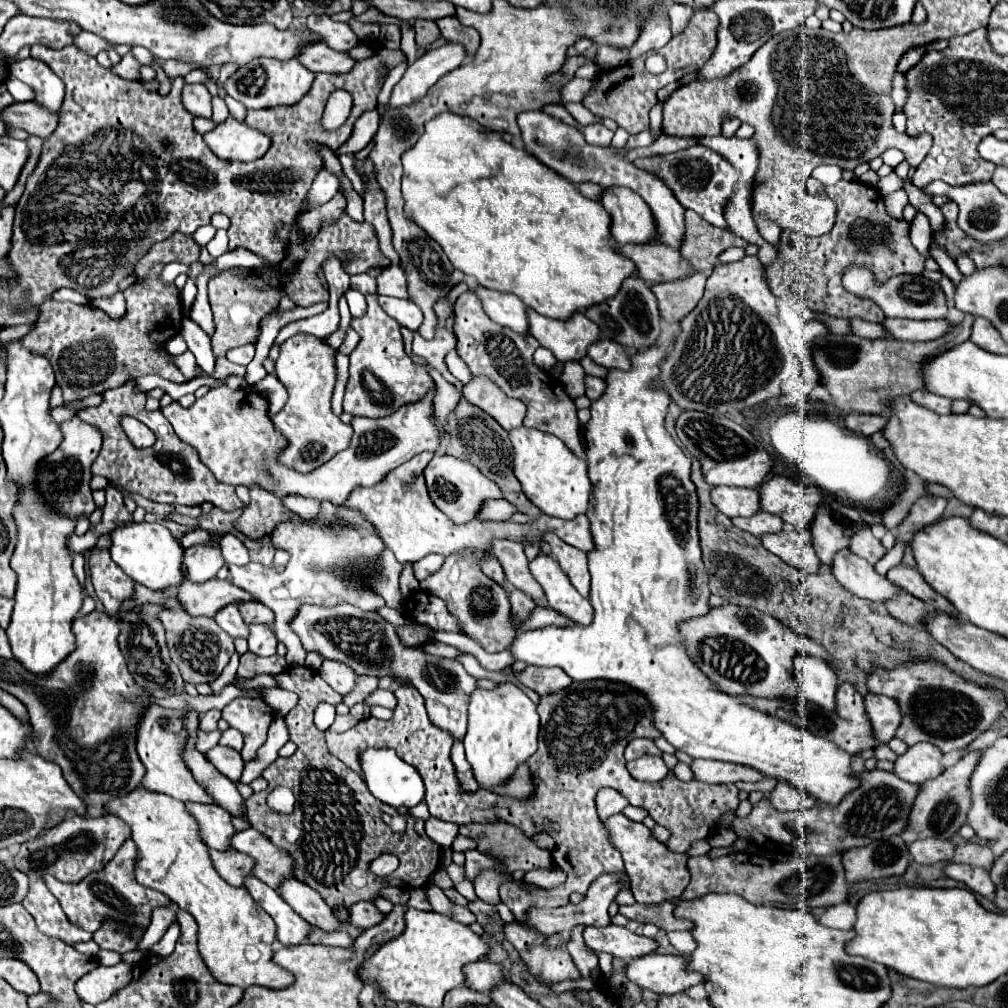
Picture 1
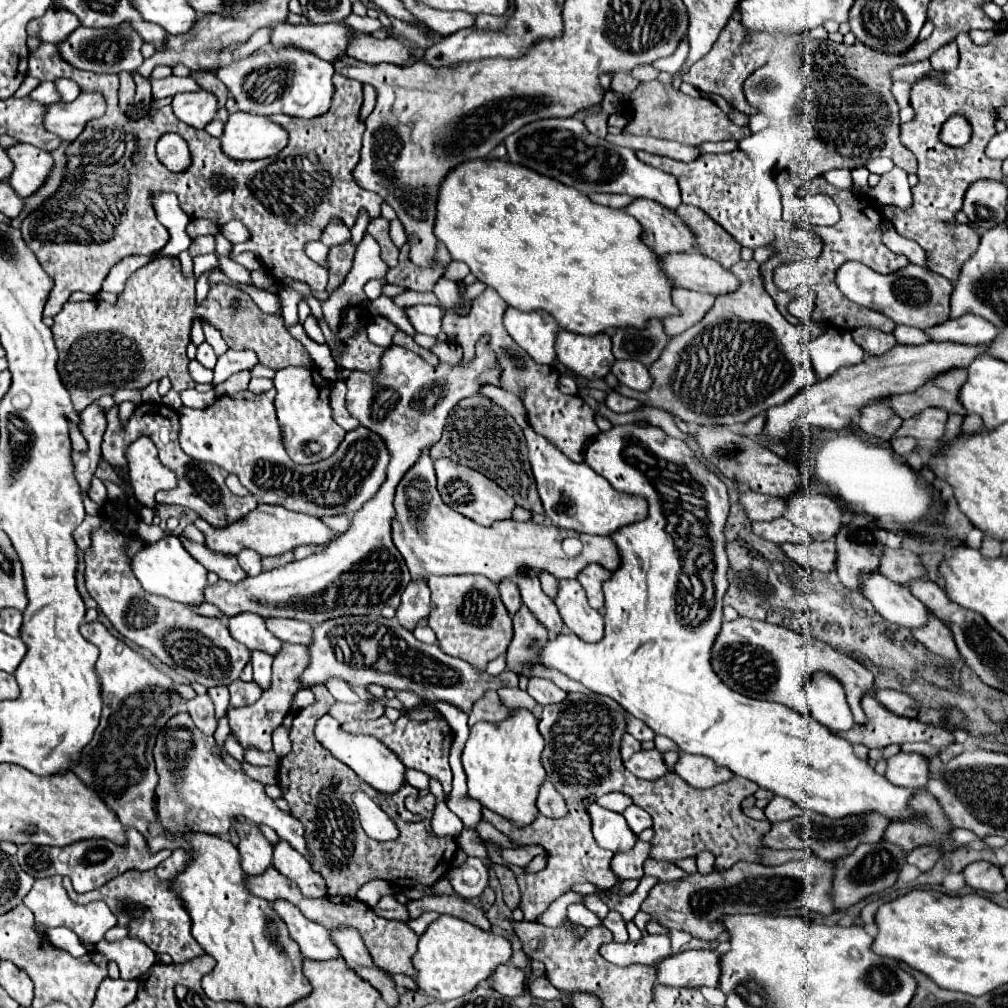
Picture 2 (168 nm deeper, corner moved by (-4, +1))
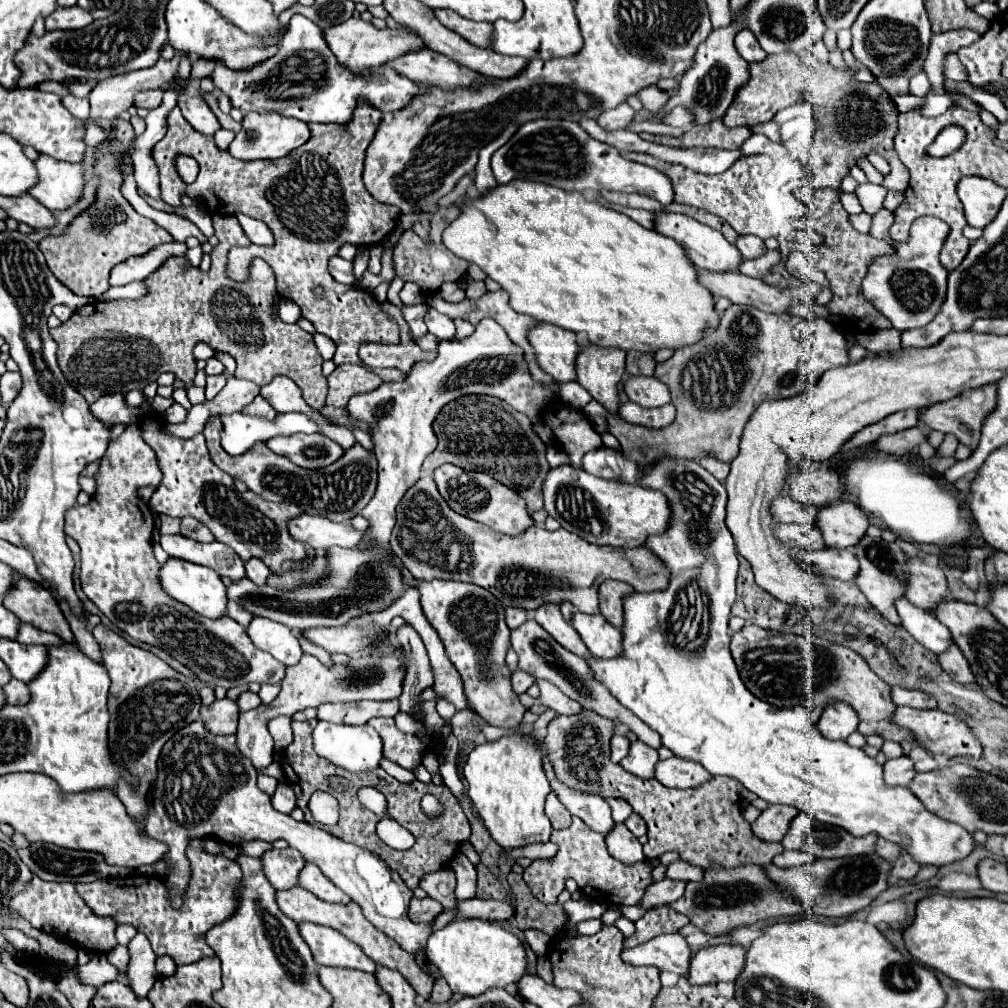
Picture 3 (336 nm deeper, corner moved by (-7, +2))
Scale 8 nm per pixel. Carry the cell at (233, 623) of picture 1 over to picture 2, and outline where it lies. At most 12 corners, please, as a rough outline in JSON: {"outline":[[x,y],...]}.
{"outline":[[253,613],[229,617],[231,635],[249,649],[277,655],[281,641]]}

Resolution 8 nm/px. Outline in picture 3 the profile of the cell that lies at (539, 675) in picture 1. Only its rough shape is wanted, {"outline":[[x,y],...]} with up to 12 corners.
{"outline":[[538,680],[540,702],[558,714],[572,716],[582,712],[552,682]]}

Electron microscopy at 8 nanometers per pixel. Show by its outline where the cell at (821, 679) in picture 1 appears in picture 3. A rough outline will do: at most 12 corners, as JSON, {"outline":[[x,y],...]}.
{"outline":[[844,702],[828,706],[818,730],[828,740],[846,740],[858,728]]}

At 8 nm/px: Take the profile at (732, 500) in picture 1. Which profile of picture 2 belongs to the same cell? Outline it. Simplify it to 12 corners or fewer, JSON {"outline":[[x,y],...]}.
{"outline":[[739,491],[739,505],[751,521],[785,513],[785,499]]}

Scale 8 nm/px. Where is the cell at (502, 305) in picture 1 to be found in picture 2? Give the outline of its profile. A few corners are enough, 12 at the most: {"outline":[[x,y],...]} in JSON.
{"outline":[[507,307],[507,333],[537,363],[553,365],[557,321]]}

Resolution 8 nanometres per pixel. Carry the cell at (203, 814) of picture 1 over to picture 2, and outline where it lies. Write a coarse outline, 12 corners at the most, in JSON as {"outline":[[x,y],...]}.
{"outline":[[231,821],[245,873],[271,867],[271,843],[255,823]]}

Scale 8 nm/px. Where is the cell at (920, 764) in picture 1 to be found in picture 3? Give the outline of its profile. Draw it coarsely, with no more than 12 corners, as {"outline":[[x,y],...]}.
{"outline":[[908,756],[886,760],[884,782],[908,786],[914,766]]}

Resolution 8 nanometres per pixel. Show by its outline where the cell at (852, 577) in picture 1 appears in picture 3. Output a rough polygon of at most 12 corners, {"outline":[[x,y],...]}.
{"outline":[[896,602],[902,626],[936,656],[954,644],[932,614]]}

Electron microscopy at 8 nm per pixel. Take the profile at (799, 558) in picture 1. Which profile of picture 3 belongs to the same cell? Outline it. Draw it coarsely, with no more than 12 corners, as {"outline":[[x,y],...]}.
{"outline":[[852,550],[800,552],[822,576],[854,580],[860,572]]}

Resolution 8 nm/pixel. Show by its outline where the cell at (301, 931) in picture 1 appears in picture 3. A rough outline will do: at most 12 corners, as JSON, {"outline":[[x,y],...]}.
{"outline":[[298,924],[318,964],[376,974],[376,962],[332,928]]}

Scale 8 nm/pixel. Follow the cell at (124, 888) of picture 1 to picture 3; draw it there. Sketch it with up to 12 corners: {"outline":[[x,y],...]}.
{"outline":[[188,848],[180,910],[164,880],[76,884],[96,916],[130,924],[176,966],[214,956],[206,932],[236,912],[234,860]]}

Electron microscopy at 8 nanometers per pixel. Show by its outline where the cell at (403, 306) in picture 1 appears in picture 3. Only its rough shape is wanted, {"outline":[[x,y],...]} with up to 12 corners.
{"outline":[[436,312],[426,314],[428,332],[440,340],[456,334],[452,318]]}

